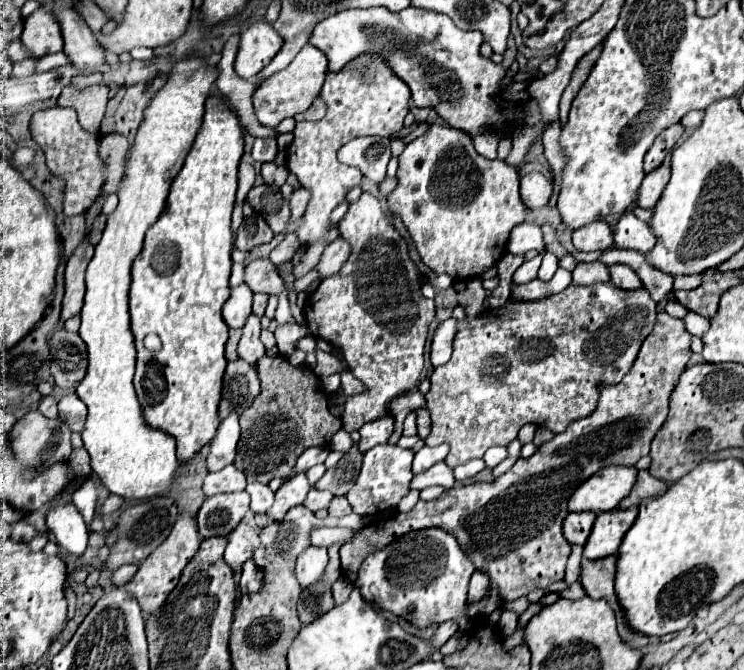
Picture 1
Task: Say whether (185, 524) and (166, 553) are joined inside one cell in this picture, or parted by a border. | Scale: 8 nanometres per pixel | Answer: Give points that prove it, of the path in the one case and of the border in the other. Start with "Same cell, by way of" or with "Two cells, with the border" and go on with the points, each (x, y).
Same cell, by way of (179, 539)

